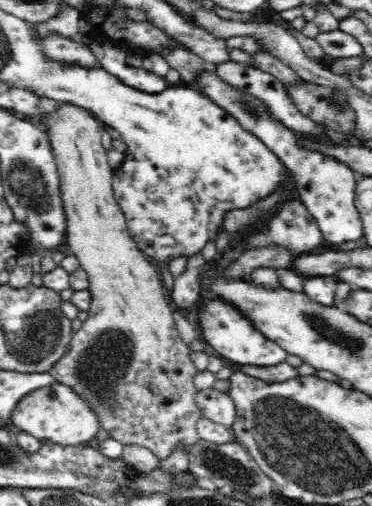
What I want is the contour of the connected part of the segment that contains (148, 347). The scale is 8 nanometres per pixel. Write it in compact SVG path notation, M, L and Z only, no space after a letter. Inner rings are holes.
M60 101L52 110L42 114L40 120L46 126L44 133L57 172L65 240L78 257L79 264L88 271L92 293L88 320L73 334L70 352L51 372L56 375L57 382L74 387L96 407L100 423L111 431L112 439L122 444L144 446L163 459L176 441L182 440L188 446L200 440L195 422L202 413L193 403L197 392L193 377L197 369L189 358L191 349L176 329L171 301L166 300L165 292L162 292L161 273L144 256L144 251L139 249L127 229L127 218L113 191L114 169L108 164L100 137L102 122L86 108Z

